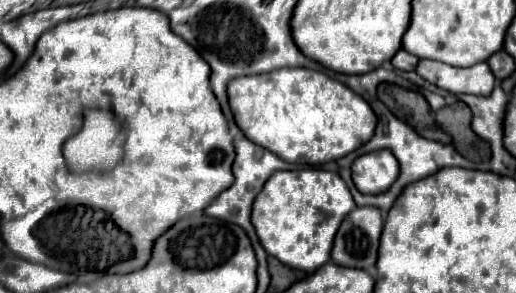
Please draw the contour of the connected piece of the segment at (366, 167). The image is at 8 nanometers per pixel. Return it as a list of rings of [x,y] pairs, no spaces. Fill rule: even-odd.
[[[389,150],[359,156],[353,166],[353,182],[363,194],[383,194],[397,180],[397,158]]]

